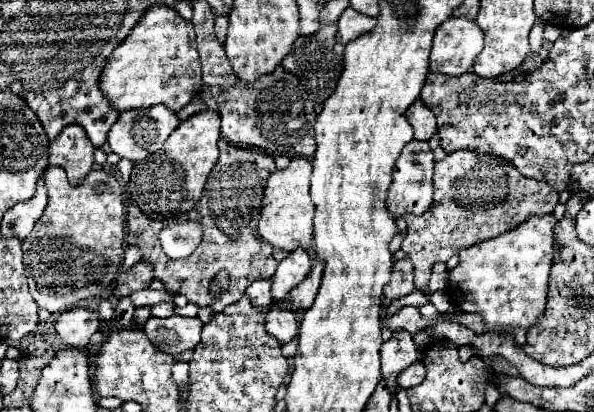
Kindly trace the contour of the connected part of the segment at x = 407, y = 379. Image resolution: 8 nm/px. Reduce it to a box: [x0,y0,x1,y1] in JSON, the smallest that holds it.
[398,361,426,389]

